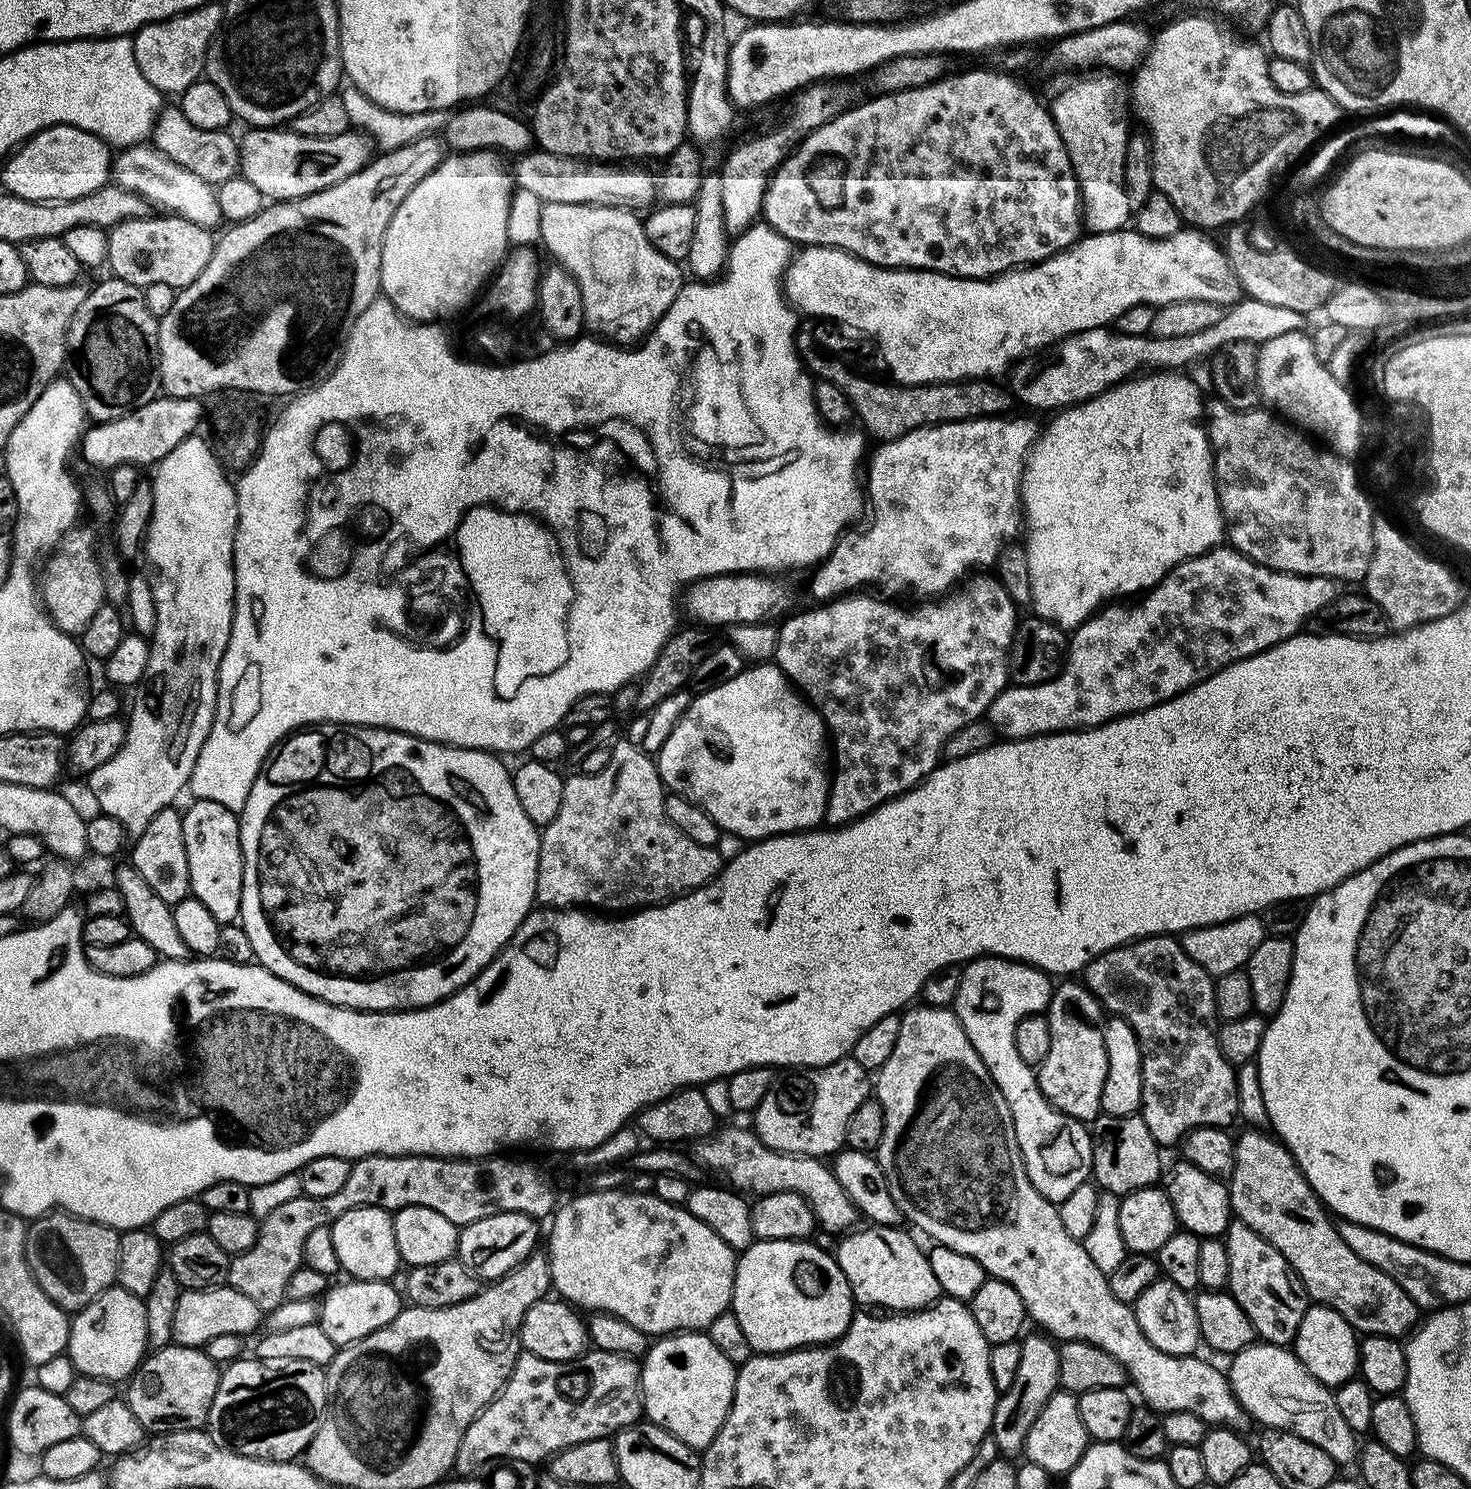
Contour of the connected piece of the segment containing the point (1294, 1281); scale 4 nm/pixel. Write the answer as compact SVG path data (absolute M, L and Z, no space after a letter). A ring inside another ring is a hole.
M1233 1219L1222 1239L1226 1246L1226 1258L1230 1258L1227 1291L1232 1293L1238 1306L1246 1310L1246 1318L1250 1318L1261 1341L1281 1346L1291 1345L1310 1306L1310 1297L1304 1283L1290 1262L1286 1262L1286 1258L1282 1258L1282 1254L1278 1254L1278 1250L1274 1250L1266 1238L1262 1238L1262 1234L1254 1234L1254 1230L1250 1230L1250 1226L1240 1220Z

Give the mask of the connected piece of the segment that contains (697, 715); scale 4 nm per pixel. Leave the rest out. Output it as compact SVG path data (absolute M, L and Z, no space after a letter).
M756 662L745 667L744 671L738 674L738 678L730 678L730 682L708 688L693 699L678 726L670 730L670 738L666 738L666 746L662 746L658 754L658 767L660 781L669 793L685 796L687 800L706 810L706 814L710 814L710 818L714 818L716 825L723 831L738 834L745 842L755 842L765 840L768 836L785 836L788 832L807 832L815 829L824 820L830 783L830 737L824 726L824 719L793 687L784 671L772 662Z

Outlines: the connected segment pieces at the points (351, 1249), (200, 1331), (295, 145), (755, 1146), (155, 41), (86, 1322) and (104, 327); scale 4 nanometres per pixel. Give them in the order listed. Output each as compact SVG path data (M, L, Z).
M358 1206L354 1210L346 1210L336 1221L330 1225L334 1234L334 1250L338 1253L338 1262L341 1269L353 1280L387 1280L393 1279L399 1268L402 1268L402 1261L398 1254L398 1241L394 1239L393 1213L387 1212L378 1206Z
M227 1286L218 1288L194 1288L181 1291L178 1298L178 1311L174 1313L175 1343L182 1346L198 1348L206 1346L210 1338L218 1338L218 1334L238 1334L247 1337L256 1327L261 1327L262 1313L258 1306L246 1294L238 1294L238 1290Z
M256 126L239 141L240 165L239 175L249 180L261 194L272 202L281 200L298 200L318 190L326 190L342 178L350 178L358 170L362 170L374 156L374 144L368 136L357 130L349 130L337 137L308 137L280 126Z
M724 1128L704 1137L695 1145L694 1159L701 1169L713 1172L721 1181L727 1182L741 1193L763 1194L765 1192L793 1192L812 1207L817 1225L823 1231L844 1234L855 1229L858 1213L854 1202L842 1190L835 1171L828 1168L819 1156L799 1156L793 1152L779 1152L761 1142L753 1129Z
M205 2L189 12L139 28L131 37L131 42L134 62L138 62L138 70L142 70L146 82L162 94L179 94L185 92L195 80L201 79L208 47L220 29L223 13L223 3Z
M113 1286L71 1317L66 1355L82 1376L124 1382L140 1367L148 1348L146 1310L141 1297Z
M109 278L104 280L97 288L93 287L88 293L86 302L82 302L82 306L76 308L75 314L72 315L72 327L68 329L68 346L74 353L70 360L70 368L72 364L72 373L70 379L72 384L78 390L78 394L84 403L85 413L89 417L93 416L93 421L103 422L106 420L117 420L126 414L130 414L134 410L138 410L142 406L146 406L157 396L161 395L160 386L160 321L157 317L150 315L144 308L144 294L139 287L131 285L130 282L119 280L117 278Z

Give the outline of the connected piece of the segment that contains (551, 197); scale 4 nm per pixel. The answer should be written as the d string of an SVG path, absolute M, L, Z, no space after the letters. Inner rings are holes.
M531 150L517 155L514 162L514 184L516 188L529 191L541 204L550 202L593 204L602 207L622 207L631 210L647 209L657 199L657 177L648 173L644 166L617 166L612 162L589 162L583 158L559 156L553 152Z

